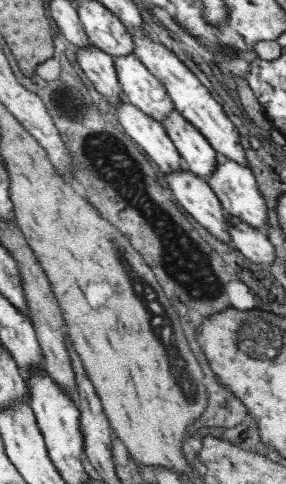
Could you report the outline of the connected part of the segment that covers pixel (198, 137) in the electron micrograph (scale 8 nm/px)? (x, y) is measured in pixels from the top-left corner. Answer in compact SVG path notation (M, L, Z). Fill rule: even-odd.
M172 110L165 118L161 125L176 146L185 168L207 181L221 156L178 110Z

